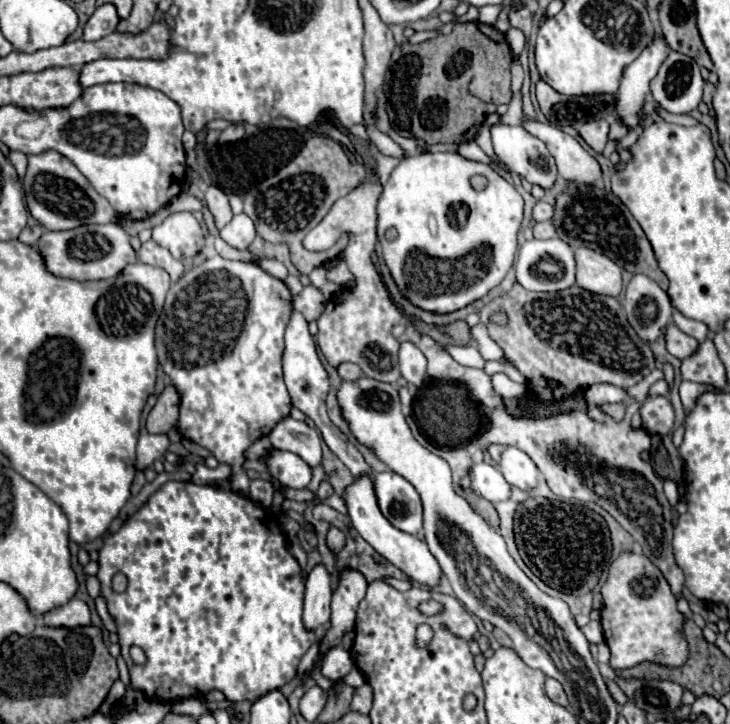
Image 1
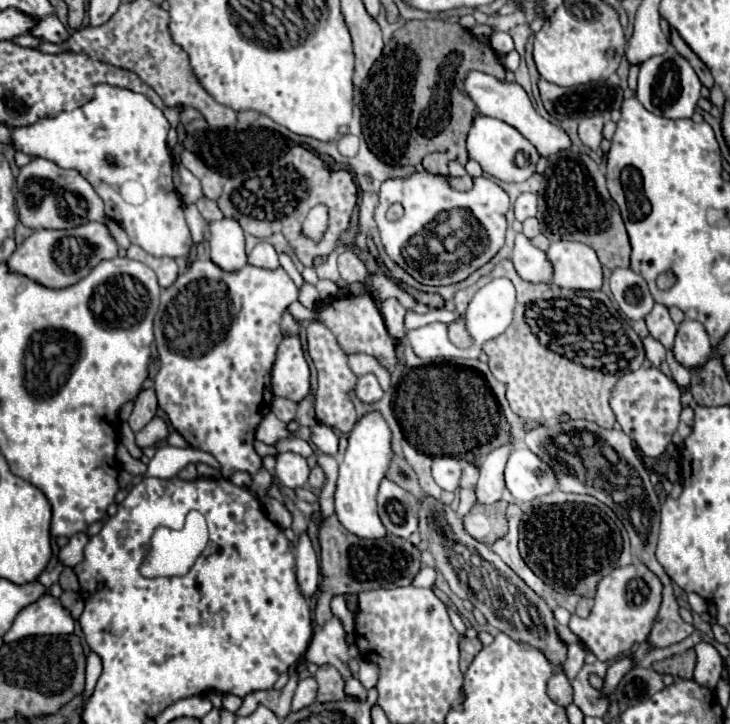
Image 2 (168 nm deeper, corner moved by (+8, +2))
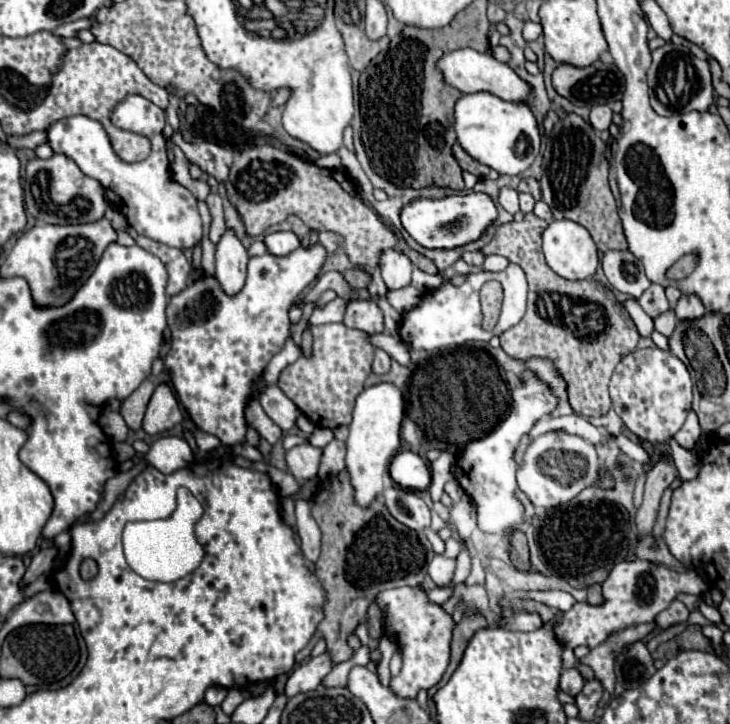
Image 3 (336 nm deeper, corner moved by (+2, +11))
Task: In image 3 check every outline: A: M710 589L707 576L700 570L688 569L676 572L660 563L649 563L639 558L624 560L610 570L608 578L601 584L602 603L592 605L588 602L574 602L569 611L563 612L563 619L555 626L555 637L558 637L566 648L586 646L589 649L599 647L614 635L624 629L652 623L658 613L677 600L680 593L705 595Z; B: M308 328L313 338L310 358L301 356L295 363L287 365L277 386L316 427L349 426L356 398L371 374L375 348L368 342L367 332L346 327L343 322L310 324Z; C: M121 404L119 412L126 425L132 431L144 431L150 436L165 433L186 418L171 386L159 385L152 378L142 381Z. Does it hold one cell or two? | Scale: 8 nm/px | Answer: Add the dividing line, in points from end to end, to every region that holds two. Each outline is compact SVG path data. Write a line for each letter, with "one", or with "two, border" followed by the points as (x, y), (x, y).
A: one
B: one
C: two, border (157, 384), (146, 405), (141, 422), (141, 430)

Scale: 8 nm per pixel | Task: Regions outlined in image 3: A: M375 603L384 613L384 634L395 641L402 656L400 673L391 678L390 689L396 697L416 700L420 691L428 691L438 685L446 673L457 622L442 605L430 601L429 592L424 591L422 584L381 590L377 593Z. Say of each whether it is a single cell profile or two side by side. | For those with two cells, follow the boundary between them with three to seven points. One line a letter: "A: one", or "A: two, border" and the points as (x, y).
A: one

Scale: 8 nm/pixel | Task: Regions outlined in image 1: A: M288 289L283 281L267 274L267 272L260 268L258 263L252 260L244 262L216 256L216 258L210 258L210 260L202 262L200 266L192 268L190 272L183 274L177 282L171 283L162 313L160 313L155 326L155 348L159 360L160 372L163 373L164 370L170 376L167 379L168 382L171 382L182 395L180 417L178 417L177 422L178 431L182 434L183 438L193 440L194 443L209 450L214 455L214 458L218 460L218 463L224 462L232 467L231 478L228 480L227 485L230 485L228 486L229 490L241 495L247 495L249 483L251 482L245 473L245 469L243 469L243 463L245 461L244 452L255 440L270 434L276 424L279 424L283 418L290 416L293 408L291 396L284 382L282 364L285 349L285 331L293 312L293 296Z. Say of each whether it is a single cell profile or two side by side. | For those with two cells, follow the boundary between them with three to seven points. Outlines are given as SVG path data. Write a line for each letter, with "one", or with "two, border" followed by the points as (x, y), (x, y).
A: one

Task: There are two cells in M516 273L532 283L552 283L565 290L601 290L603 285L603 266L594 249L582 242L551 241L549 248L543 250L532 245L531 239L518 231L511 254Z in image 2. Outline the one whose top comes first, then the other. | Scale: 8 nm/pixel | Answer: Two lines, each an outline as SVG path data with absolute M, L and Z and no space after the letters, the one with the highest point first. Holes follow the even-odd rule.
M518 231L511 254L516 273L532 283L549 283L552 278L552 265L546 258L546 251L532 245L531 239Z
M551 241L545 249L552 265L551 281L565 290L601 290L603 266L594 249L582 242Z

